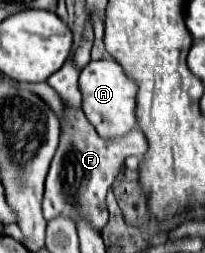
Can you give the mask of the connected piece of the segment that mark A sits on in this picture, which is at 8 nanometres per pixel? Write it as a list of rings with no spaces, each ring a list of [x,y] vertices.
[[[90,60],[88,66],[80,72],[80,90],[82,90],[82,108],[90,124],[96,128],[98,136],[114,140],[126,136],[130,130],[138,128],[136,118],[136,94],[138,84],[126,76],[116,60]]]

